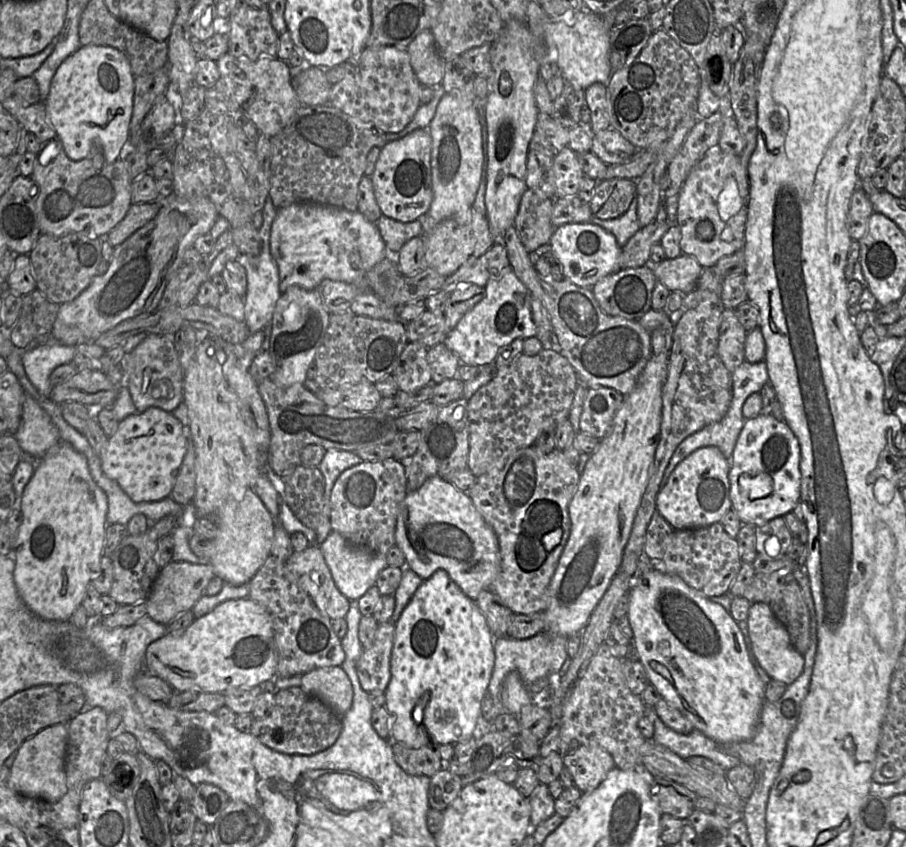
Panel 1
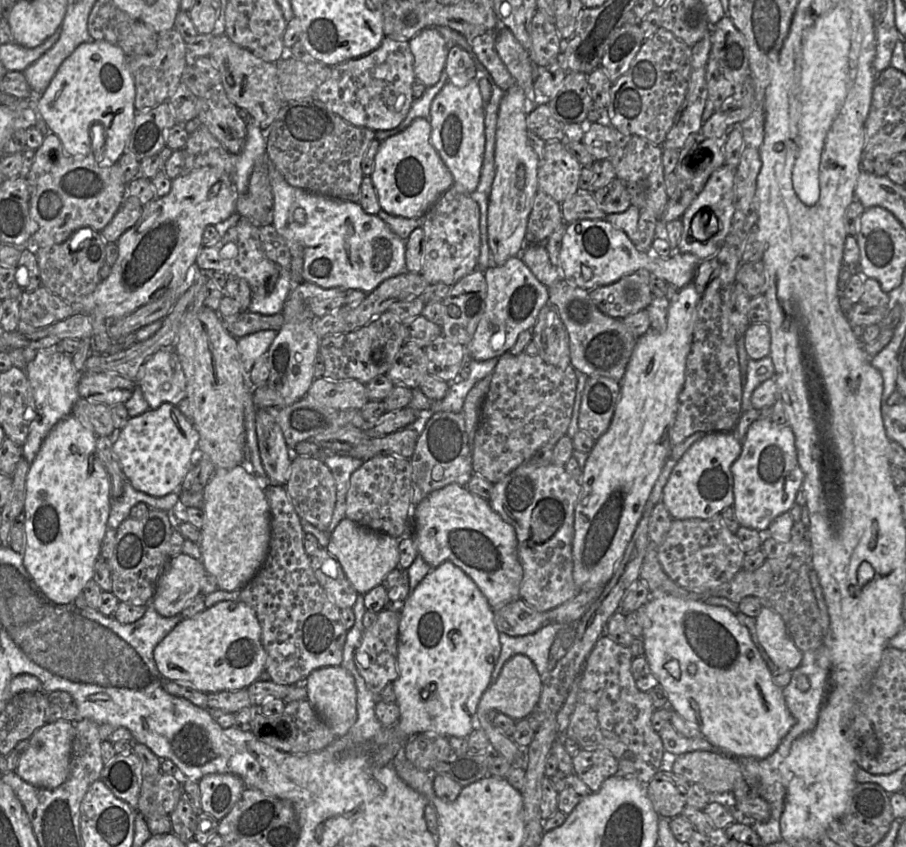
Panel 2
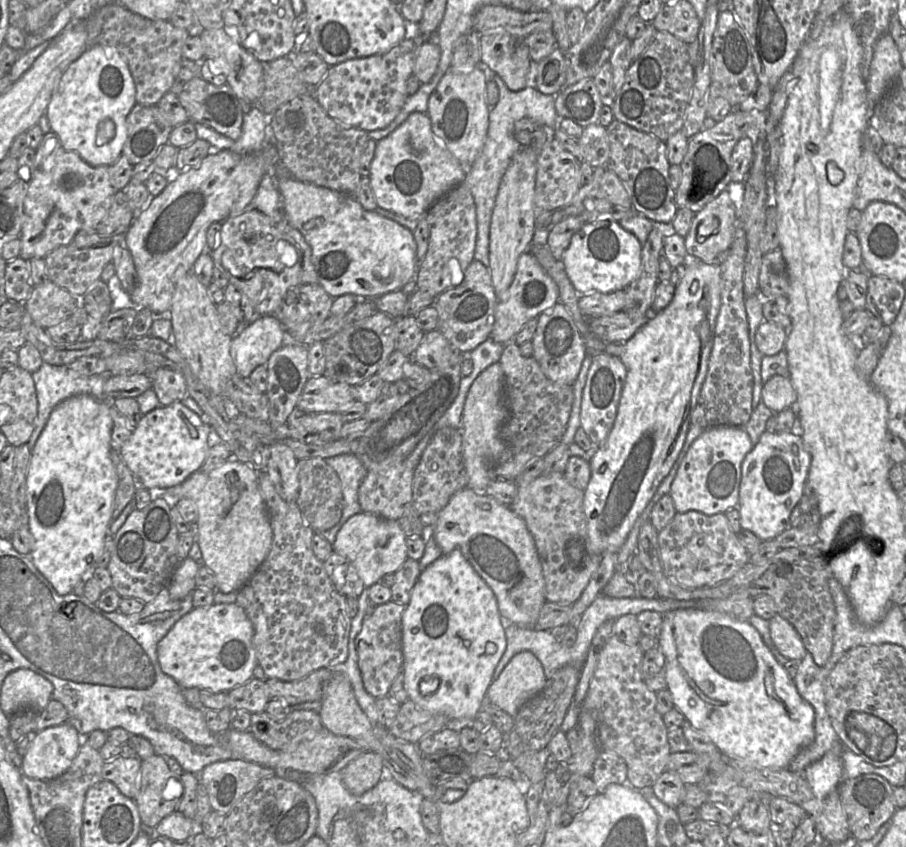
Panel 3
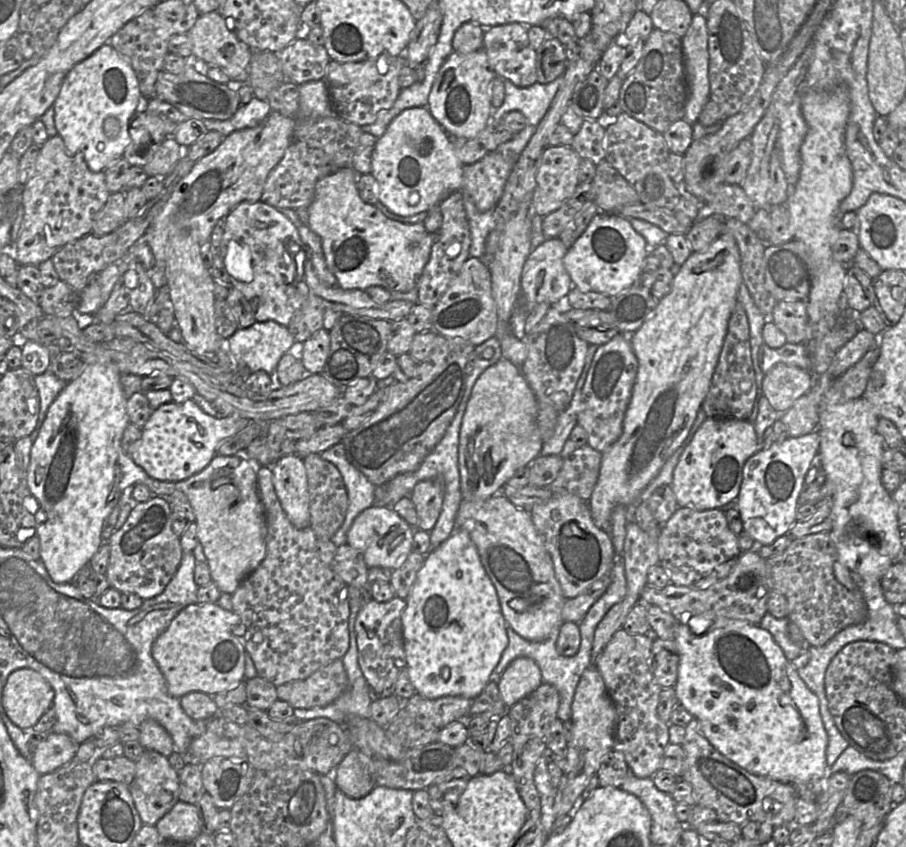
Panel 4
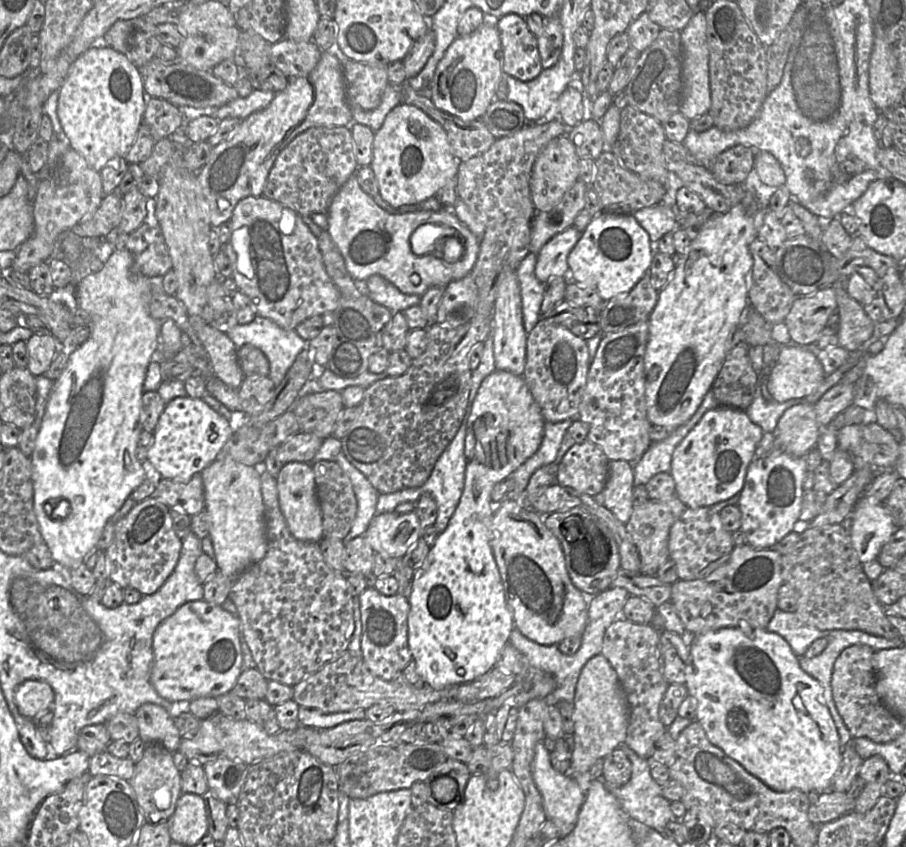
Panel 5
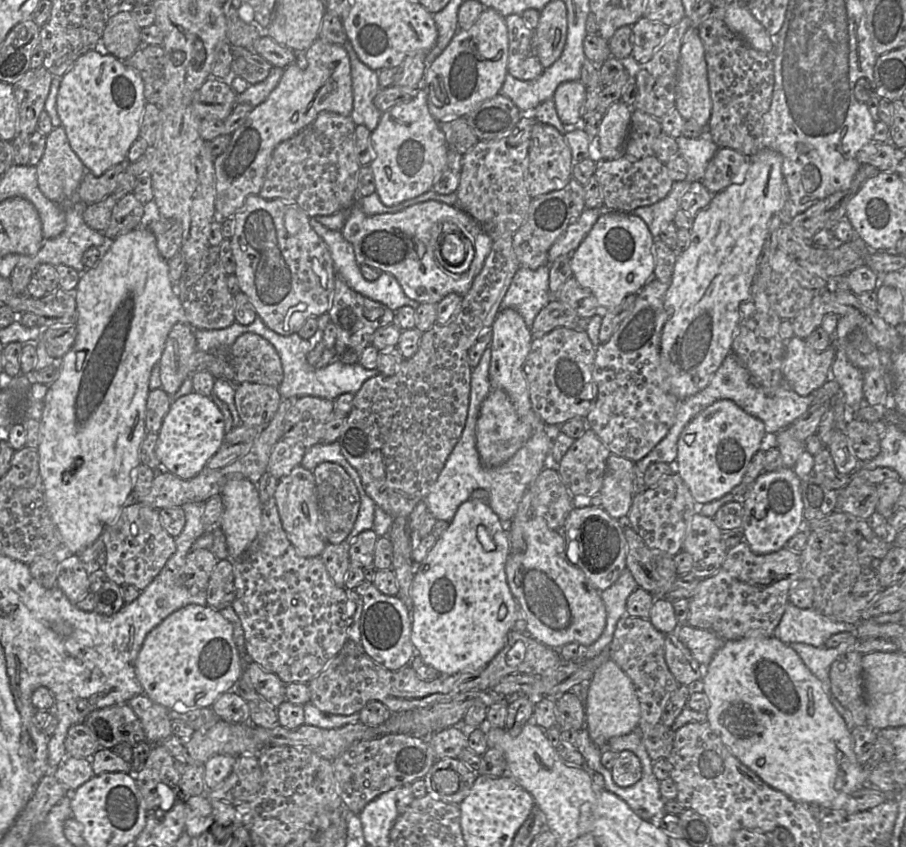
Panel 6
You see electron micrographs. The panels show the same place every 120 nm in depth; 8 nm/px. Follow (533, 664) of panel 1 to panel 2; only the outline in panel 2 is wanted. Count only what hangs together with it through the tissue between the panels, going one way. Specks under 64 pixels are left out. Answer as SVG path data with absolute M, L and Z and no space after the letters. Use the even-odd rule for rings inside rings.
M548 624L547 626L541 628L540 630L532 634L528 634L525 636L518 636L518 637L513 637L504 633L500 633L499 640L501 643L501 653L492 672L490 678L490 685L494 684L497 681L504 664L517 654L523 654L532 660L535 667L537 668L538 673L540 674L542 683L544 684L549 674L547 668L549 662L550 649L555 639L559 635L559 633L566 628L570 628L568 625L577 625L577 624Z

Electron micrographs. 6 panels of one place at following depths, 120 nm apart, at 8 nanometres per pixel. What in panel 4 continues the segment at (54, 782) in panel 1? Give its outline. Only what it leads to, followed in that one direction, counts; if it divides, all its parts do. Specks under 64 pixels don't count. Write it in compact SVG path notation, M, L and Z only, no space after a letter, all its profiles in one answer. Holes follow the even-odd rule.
M50 731L32 750L31 764L40 774L52 773L68 764L77 751L78 744L70 736Z

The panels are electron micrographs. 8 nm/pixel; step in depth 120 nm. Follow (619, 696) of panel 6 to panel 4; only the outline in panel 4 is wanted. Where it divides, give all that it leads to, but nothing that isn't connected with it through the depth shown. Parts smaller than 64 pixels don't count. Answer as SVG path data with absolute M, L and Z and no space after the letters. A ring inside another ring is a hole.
M590 664L578 682L572 703L573 738L568 743L566 767L554 798L554 819L567 815L574 807L591 777L597 774L603 759L613 751L616 711L603 678L595 664Z

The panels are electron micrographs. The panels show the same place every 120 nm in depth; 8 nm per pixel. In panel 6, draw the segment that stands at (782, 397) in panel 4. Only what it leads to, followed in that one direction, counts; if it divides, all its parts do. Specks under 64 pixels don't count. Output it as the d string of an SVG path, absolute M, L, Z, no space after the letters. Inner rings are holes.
M794 336L786 341L782 374L785 384L800 396L808 396L821 388L831 375L831 366L835 358L835 346L823 352L810 347L804 339Z

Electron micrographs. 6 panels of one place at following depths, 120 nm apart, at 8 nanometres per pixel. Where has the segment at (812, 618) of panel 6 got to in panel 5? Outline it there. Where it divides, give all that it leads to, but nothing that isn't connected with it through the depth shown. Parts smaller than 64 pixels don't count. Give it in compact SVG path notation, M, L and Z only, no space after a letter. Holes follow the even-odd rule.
M779 609L775 611L766 630L785 639L797 657L804 656L815 640L824 638L828 634L828 631L821 631L809 625L799 614Z

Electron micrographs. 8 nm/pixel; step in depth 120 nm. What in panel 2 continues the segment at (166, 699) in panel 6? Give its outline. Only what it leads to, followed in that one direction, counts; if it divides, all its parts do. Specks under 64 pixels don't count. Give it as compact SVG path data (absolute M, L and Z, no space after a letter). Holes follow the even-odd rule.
M240 600L221 601L187 619L182 619L157 644L153 651L156 667L162 678L192 686L203 693L246 689L265 670L267 654L262 643L262 628L252 607Z

